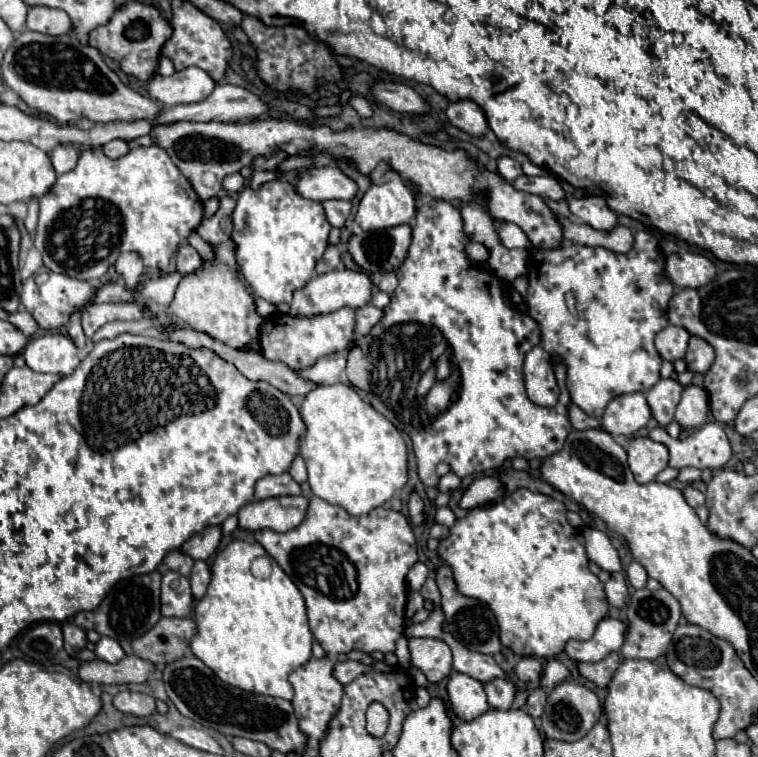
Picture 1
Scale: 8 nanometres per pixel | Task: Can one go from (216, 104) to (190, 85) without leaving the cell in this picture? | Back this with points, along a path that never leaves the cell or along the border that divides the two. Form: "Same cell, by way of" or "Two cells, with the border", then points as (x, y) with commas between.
Two cells, with the border (161, 107), (174, 107), (180, 104), (201, 102), (203, 99), (208, 98), (217, 83)

